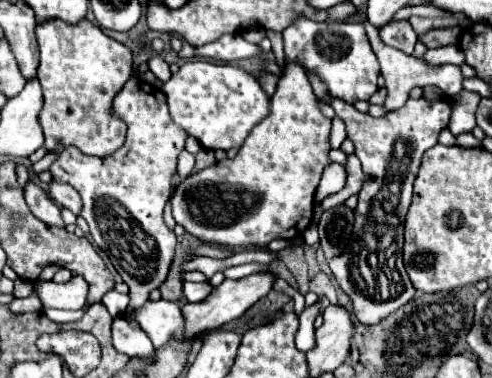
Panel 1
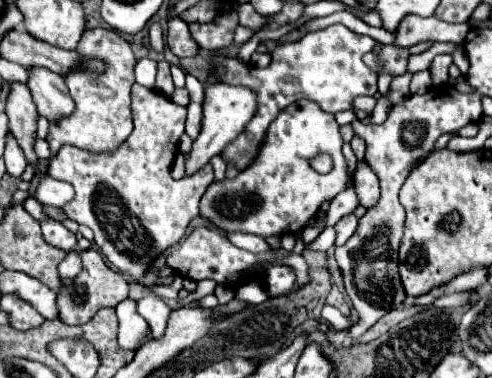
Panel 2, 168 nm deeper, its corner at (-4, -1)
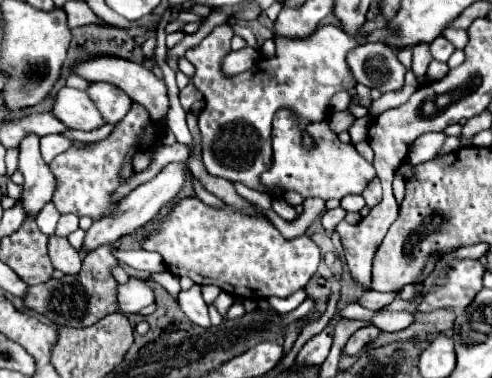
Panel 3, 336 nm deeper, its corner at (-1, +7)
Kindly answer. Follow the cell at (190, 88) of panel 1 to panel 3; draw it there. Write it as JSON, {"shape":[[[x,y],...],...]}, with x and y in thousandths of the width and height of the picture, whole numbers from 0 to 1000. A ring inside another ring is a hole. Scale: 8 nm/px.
{"shape":[[[354,429],[354,434],[341,434],[317,471],[309,471],[305,481],[280,492],[272,508],[264,508],[236,550],[228,566],[220,566],[215,577],[199,582],[195,593],[187,593],[187,603],[175,614],[171,624],[171,646],[167,646],[167,661],[175,667],[191,667],[195,656],[211,651],[211,646],[228,646],[236,640],[240,630],[256,624],[256,619],[268,619],[272,608],[280,608],[285,598],[293,598],[305,577],[313,577],[325,550],[333,540],[341,540],[350,524],[362,519],[370,487],[378,481],[382,471],[382,439],[374,429]]]}

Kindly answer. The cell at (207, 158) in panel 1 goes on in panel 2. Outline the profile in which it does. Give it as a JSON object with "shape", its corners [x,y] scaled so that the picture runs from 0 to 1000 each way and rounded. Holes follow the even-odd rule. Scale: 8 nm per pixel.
{"shape":[[[270,222],[266,291],[274,344],[238,402],[205,413],[132,386],[104,423],[96,455],[152,497],[152,524],[128,550],[132,566],[181,598],[193,614],[193,646],[222,693],[246,725],[283,746],[319,677],[376,624],[384,582],[400,571],[400,540],[417,497],[433,481],[433,444],[417,434],[392,466],[372,476],[348,471],[348,434],[376,339],[376,280],[356,275],[319,238]]]}

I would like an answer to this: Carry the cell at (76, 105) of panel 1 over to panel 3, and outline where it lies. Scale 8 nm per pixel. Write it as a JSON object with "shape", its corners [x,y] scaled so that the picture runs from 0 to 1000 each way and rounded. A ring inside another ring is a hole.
{"shape":[[[211,217],[187,222],[179,233],[179,254],[191,265],[220,328],[240,328],[268,280],[268,265],[244,233]]]}

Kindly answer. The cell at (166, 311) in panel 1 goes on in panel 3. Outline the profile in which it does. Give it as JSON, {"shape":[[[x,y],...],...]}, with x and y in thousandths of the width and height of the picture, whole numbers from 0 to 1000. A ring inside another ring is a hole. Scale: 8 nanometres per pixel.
{"shape":[[[264,730],[256,751],[240,751],[236,788],[240,788],[244,825],[268,831],[268,825],[280,825],[280,820],[305,810],[313,799],[313,772],[297,746]]]}

